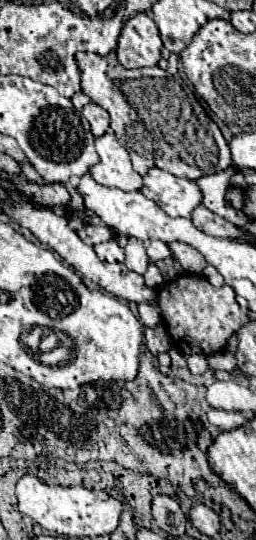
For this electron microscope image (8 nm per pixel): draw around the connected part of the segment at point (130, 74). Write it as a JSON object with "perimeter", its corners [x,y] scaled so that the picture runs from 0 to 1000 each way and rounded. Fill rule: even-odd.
{"perimeter":[[[445,91],[406,106],[297,98],[297,120],[313,128],[320,172],[430,209],[430,235],[469,269],[508,283],[531,320],[563,324],[578,313],[617,309],[688,328],[773,331],[906,306],[891,265],[852,231],[773,194],[758,209],[703,143],[688,154],[688,143],[625,124],[484,128]]]}

